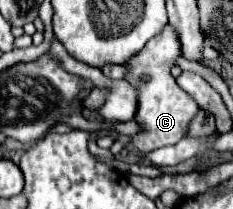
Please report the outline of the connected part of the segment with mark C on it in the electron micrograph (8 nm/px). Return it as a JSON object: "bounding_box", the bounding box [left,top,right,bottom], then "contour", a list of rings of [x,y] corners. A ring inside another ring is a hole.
{"bounding_box":[125,23,201,153],"contour":[[[167,23],[165,31],[161,31],[161,35],[149,39],[149,43],[143,47],[143,51],[133,55],[133,59],[129,59],[129,63],[125,63],[127,65],[125,81],[137,89],[137,113],[135,113],[133,121],[141,125],[141,131],[131,135],[131,143],[133,143],[133,149],[139,153],[149,153],[153,149],[173,145],[179,139],[183,139],[189,129],[189,123],[201,109],[193,97],[189,97],[185,91],[179,89],[177,81],[171,75],[171,69],[177,65],[179,57],[183,57],[179,35]],[[143,75],[149,75],[151,81],[143,83],[141,81]]]}

